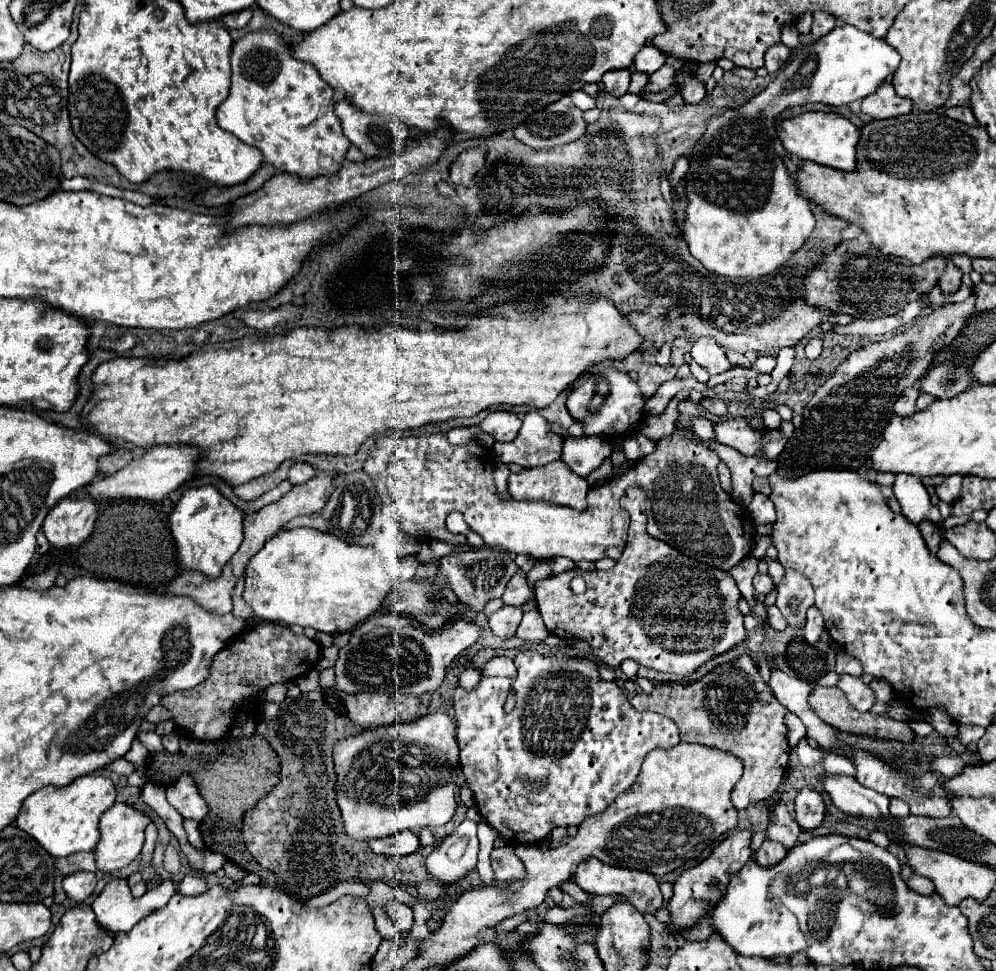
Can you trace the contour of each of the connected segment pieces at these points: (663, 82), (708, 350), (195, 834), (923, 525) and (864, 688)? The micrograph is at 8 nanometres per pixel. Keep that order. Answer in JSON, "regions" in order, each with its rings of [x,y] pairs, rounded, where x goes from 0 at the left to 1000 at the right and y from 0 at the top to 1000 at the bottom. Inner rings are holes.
{"regions":[[[[666,67],[662,69],[654,79],[652,79],[652,85],[648,88],[648,96],[662,96],[662,94],[668,94],[670,90],[674,90],[676,85],[676,79],[678,79],[678,71],[674,67]]],[[[702,349],[696,359],[694,359],[694,368],[700,376],[704,376],[714,388],[716,386],[724,386],[732,380],[736,380],[738,376],[732,374],[728,359],[722,357],[716,349]]],[[[185,843],[185,854],[189,861],[190,868],[198,874],[205,872],[203,860],[200,855],[201,848],[192,843]]],[[[925,537],[925,539],[923,539],[923,547],[925,547],[925,551],[927,551],[927,555],[929,555],[931,563],[933,563],[933,567],[939,572],[941,565],[943,565],[945,549],[941,547],[941,543],[939,543],[935,537]]],[[[844,695],[840,708],[848,714],[848,718],[852,720],[852,724],[860,732],[872,732],[879,726],[879,714],[872,710],[870,703],[866,703],[864,697]]]]}

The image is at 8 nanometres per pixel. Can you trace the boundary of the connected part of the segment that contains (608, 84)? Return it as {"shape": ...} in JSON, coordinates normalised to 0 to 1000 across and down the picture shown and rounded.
{"shape":[[[621,71],[621,73],[611,73],[605,77],[605,88],[607,94],[613,96],[615,100],[626,100],[632,92],[632,83],[634,83],[634,75],[632,71]]]}

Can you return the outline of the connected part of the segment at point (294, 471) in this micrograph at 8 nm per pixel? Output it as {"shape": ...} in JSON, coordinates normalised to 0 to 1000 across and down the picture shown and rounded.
{"shape":[[[296,477],[292,483],[290,483],[290,495],[294,499],[304,499],[306,495],[310,495],[312,491],[316,489],[316,483],[308,477]]]}

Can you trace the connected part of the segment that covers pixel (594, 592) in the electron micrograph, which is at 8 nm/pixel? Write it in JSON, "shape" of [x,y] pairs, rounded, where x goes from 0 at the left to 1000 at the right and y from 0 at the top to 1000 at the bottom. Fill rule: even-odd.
{"shape":[[[632,504],[623,512],[623,522],[634,528],[630,563],[623,576],[611,588],[583,588],[573,586],[561,592],[553,592],[537,600],[537,621],[543,631],[549,648],[563,658],[585,658],[593,664],[593,670],[607,685],[619,689],[628,679],[638,679],[648,687],[658,691],[676,693],[684,699],[696,695],[704,685],[714,681],[716,677],[734,670],[748,656],[750,650],[746,646],[746,633],[740,627],[740,619],[744,611],[736,594],[728,588],[716,586],[708,580],[696,578],[694,574],[684,572],[676,563],[666,557],[658,557],[648,547],[648,526],[646,526],[646,504]],[[575,594],[585,594],[589,600],[587,611],[579,613],[573,609],[571,600]]]}

